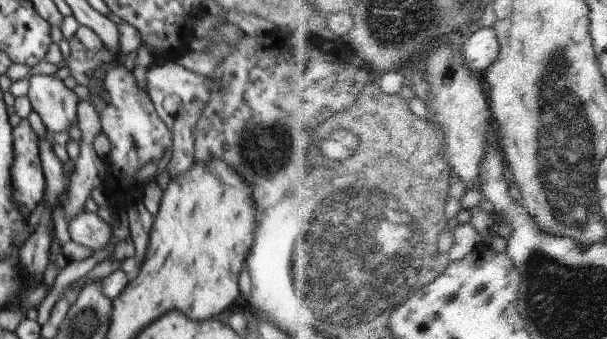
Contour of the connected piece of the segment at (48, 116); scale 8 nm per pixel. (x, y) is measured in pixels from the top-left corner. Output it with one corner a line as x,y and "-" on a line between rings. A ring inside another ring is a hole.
56,74
34,75
29,77
29,82
30,88
27,95
33,102
33,110
40,115
43,124
50,134
62,132
62,130
68,130
68,128
77,125
78,101
81,99
78,98
74,89
67,88
66,83

